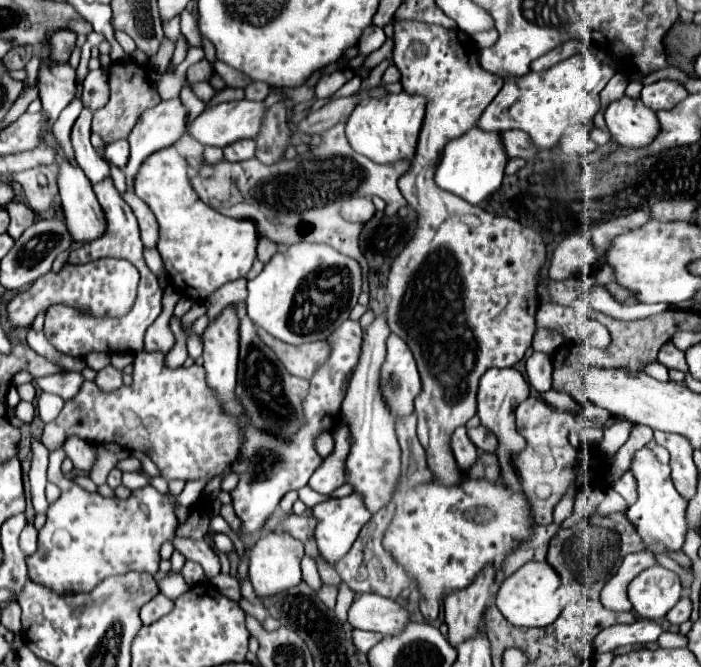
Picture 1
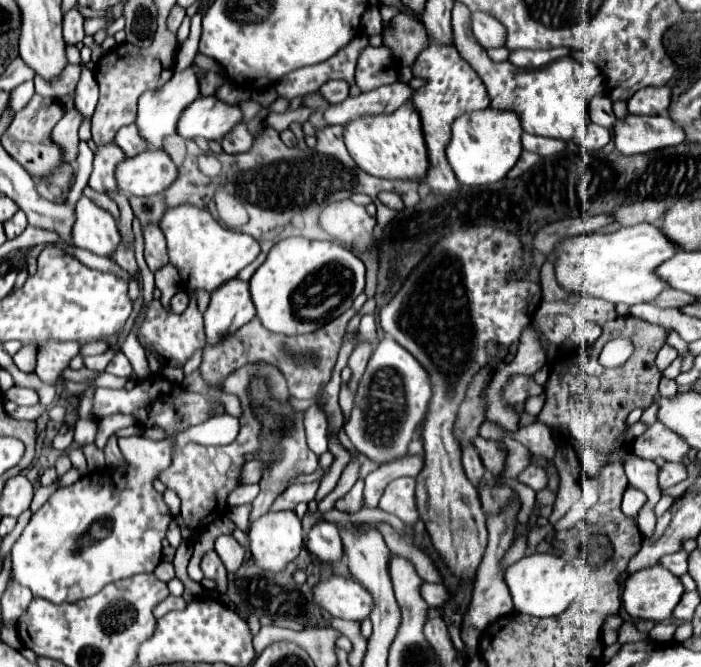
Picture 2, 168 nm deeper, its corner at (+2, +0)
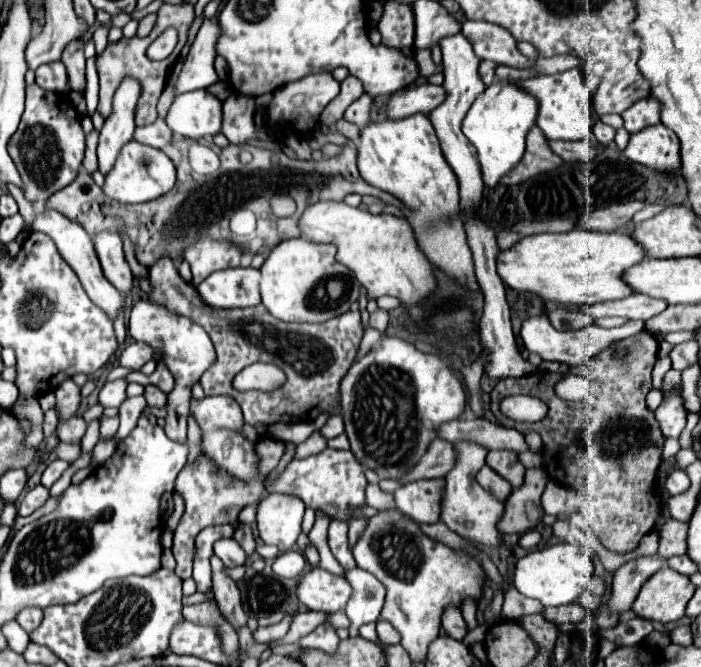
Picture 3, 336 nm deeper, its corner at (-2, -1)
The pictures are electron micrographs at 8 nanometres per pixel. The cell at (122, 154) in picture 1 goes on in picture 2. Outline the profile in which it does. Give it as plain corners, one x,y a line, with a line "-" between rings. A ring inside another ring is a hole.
130,124
130,126
124,126
116,132
116,138
114,142
118,144
118,148
124,152
126,158
132,158
140,152
144,152
148,146
144,146
144,140
136,134
136,126

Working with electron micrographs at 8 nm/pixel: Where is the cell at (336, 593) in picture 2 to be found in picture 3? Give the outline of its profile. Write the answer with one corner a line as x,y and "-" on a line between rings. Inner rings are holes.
320,567
310,569
298,579
298,601
312,611
336,613
344,611
350,599
352,587
344,577
336,577

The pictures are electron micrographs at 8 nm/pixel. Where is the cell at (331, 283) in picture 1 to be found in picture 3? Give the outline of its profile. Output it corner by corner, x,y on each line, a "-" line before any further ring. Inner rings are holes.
304,237
276,245
260,267
260,293
266,309
286,323
322,323
348,311
358,299
360,283
348,267
336,261
334,255
336,247
330,243
312,243

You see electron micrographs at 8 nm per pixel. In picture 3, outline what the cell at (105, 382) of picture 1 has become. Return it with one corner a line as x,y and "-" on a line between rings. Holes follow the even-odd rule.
134,341
130,343
122,353
120,353
120,365
124,367
132,367
132,369
140,369
144,363
148,363
154,355
154,349
148,345
148,343
140,343
140,341

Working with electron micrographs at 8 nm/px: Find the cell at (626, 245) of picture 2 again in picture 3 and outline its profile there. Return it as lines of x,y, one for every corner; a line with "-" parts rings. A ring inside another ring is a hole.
572,229
566,233
540,233
520,239
510,249
500,249
496,257
496,271
506,287
520,295
536,295
542,301
556,305
588,305
610,299
622,299
634,291
624,285
620,271
644,259
644,249
628,235
594,233

